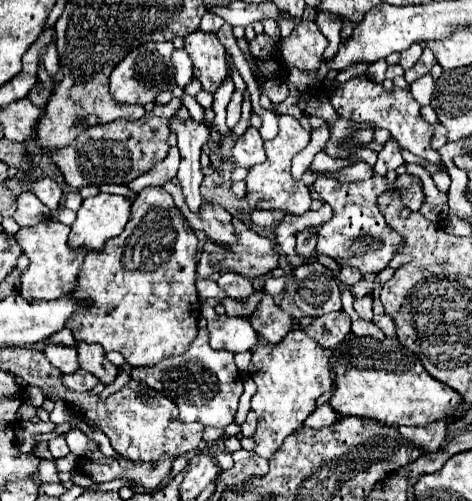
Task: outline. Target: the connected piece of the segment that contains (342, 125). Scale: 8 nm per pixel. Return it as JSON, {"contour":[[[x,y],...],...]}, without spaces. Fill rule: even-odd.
{"contour":[[[360,76],[358,80],[350,80],[346,84],[324,80],[322,82],[322,88],[334,88],[336,90],[336,92],[332,92],[330,102],[332,102],[332,106],[336,108],[336,112],[340,116],[340,120],[336,120],[334,124],[330,124],[330,140],[328,140],[326,148],[324,148],[324,152],[328,156],[332,156],[332,158],[344,158],[350,152],[350,148],[340,150],[340,142],[344,138],[348,138],[350,134],[356,132],[356,128],[352,124],[356,124],[356,122],[370,122],[376,128],[390,130],[392,136],[398,140],[398,144],[402,148],[410,150],[412,154],[416,154],[418,158],[422,158],[422,160],[426,160],[426,162],[430,162],[434,166],[440,166],[442,172],[448,172],[448,168],[444,166],[440,154],[430,148],[430,136],[434,134],[434,130],[420,116],[420,104],[412,98],[410,90],[394,88],[392,92],[386,92],[382,84],[376,84],[370,78],[366,78],[366,76]]]}

